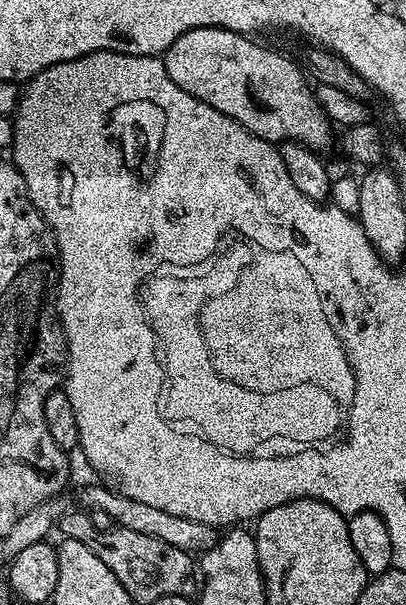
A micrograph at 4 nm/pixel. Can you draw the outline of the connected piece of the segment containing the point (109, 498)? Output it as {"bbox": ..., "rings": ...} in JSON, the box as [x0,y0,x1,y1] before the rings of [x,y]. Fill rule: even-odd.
{"bbox":[79,486,218,556],"rings":[[[104,486],[82,487],[79,509],[84,512],[94,509],[106,512],[116,526],[130,528],[130,532],[142,532],[142,536],[154,536],[166,544],[174,544],[174,548],[182,548],[186,553],[193,556],[199,556],[205,550],[214,548],[218,541],[217,527],[202,524],[198,520],[186,520],[186,516],[173,516],[170,512],[162,512],[162,508],[142,504],[142,500],[134,500],[115,488],[107,490]]]}

